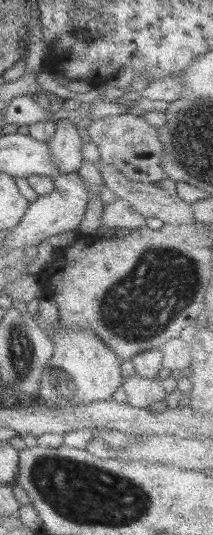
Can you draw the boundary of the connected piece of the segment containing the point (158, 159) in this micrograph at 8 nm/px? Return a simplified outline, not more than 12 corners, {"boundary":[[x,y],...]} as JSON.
{"boundary":[[142,116],[92,120],[99,160],[126,180],[164,180],[164,148]]}

